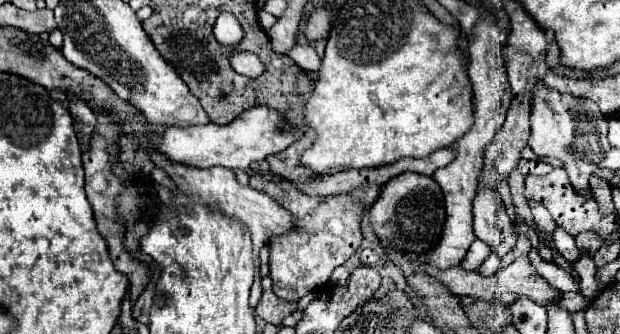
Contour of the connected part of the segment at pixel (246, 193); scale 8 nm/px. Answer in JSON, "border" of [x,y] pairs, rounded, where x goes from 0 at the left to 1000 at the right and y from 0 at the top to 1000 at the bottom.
{"border":[[[239,431],[239,449],[245,455],[248,491],[258,497],[258,503],[265,503],[271,515],[271,527],[290,557],[294,575],[300,575],[300,581],[306,581],[313,593],[323,593],[326,605],[335,605],[339,617],[355,617],[355,629],[361,641],[371,641],[371,647],[390,659],[400,677],[400,689],[406,701],[406,725],[410,725],[410,790],[413,790],[413,820],[405,859],[402,910],[408,925],[413,922],[423,883],[423,832],[418,817],[418,754],[423,743],[423,713],[442,707],[442,701],[461,701],[461,695],[474,689],[477,683],[477,653],[471,653],[471,641],[465,629],[458,629],[445,599],[439,599],[429,575],[419,575],[419,569],[413,569],[406,557],[390,557],[381,539],[377,515],[368,509],[368,503],[358,503],[358,497],[342,497],[342,503],[332,503],[332,509],[326,509],[326,503],[306,503],[306,497],[294,497],[294,491],[274,485],[261,461],[255,461],[245,443],[245,431]]]}

